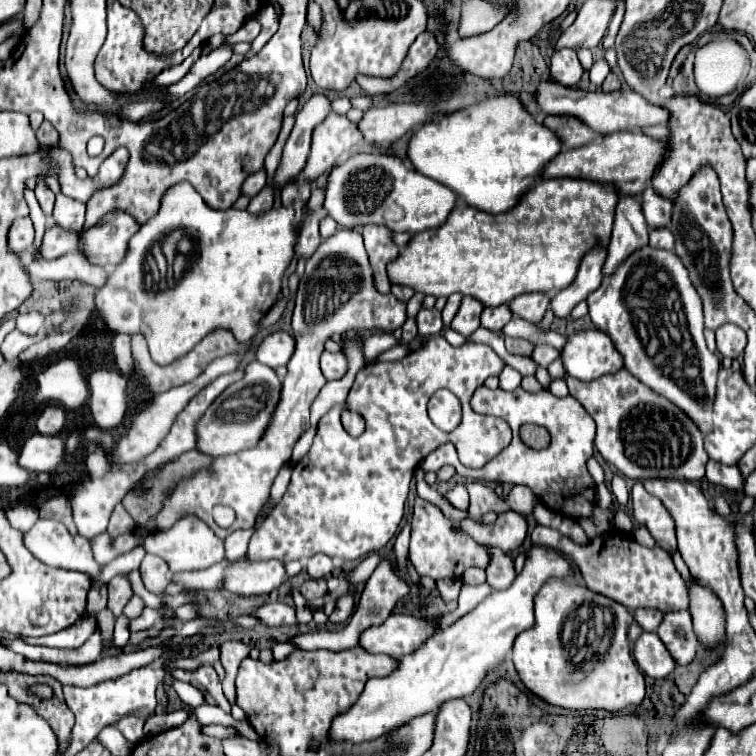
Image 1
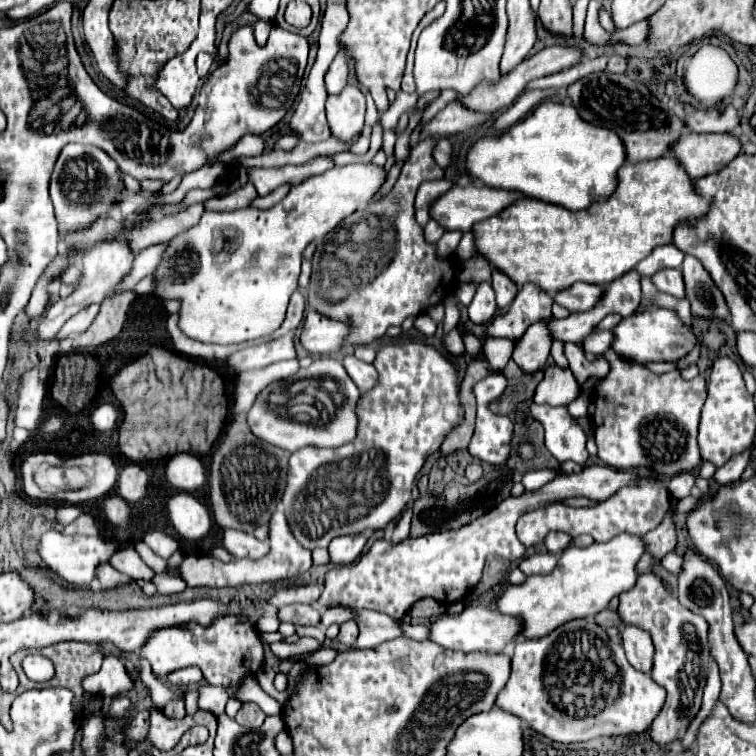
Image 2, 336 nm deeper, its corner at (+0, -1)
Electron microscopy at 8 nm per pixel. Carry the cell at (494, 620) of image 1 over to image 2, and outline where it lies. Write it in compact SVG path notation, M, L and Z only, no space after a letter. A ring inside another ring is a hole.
M627 532L617 534L609 542L593 542L587 548L569 546L551 574L529 576L521 586L509 586L499 596L499 612L523 616L525 638L543 638L573 618L599 614L607 608L613 596L631 590L637 584L637 562L643 554L643 538Z

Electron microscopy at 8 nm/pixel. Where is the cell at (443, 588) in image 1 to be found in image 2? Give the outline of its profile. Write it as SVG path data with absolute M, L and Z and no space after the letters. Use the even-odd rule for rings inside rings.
M469 606L457 616L441 616L431 624L431 640L443 648L461 652L503 652L523 632L523 620L519 616L505 616L487 606Z

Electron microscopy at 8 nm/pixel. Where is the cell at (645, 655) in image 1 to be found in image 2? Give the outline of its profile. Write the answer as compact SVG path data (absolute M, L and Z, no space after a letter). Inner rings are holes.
M625 626L621 630L621 638L623 638L623 648L631 666L649 674L651 664L653 664L651 636L647 636L647 632L637 626Z

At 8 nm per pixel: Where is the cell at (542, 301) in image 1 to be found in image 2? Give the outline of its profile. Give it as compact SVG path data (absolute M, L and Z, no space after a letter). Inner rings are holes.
M573 284L567 292L557 292L555 302L565 306L569 312L589 312L603 296L603 286L597 284Z

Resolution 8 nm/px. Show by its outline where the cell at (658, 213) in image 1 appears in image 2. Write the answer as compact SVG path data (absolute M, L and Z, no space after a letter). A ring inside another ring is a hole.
M673 244L669 246L663 246L663 248L655 248L655 252L637 264L637 272L641 276L653 276L655 272L663 270L663 268L681 268L683 264L683 252L679 252Z

